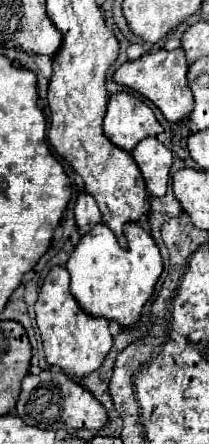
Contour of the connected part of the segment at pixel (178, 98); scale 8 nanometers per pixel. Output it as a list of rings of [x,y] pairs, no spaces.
[[[177,48],[177,50],[151,50],[147,54],[143,54],[137,60],[127,60],[125,64],[121,64],[115,74],[113,74],[113,82],[127,86],[139,94],[143,94],[145,98],[149,98],[169,122],[181,122],[187,120],[189,110],[193,108],[193,94],[187,86],[187,60],[185,60],[185,50]]]

